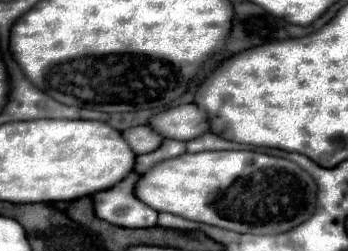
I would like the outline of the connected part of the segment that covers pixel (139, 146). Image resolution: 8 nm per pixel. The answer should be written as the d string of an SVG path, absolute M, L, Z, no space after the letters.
M148 125L130 127L130 129L122 131L122 137L126 139L126 143L130 145L130 149L132 149L136 155L150 153L150 151L158 149L158 147L160 147L160 141L162 141L162 137L160 137L158 133L154 133Z

